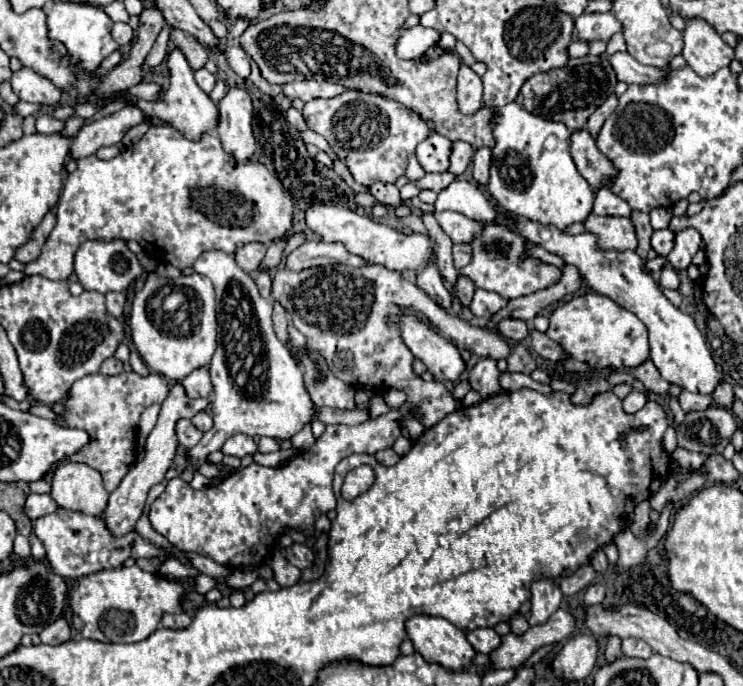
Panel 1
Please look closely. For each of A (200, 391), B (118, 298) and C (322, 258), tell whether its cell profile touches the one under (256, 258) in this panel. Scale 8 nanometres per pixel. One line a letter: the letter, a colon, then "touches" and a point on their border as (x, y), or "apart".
A: apart
B: apart
C: apart

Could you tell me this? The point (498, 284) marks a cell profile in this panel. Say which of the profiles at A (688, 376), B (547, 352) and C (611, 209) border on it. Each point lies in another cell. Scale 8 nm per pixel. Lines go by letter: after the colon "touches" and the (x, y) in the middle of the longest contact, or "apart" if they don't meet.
A: touches (520, 235)
B: apart
C: apart

